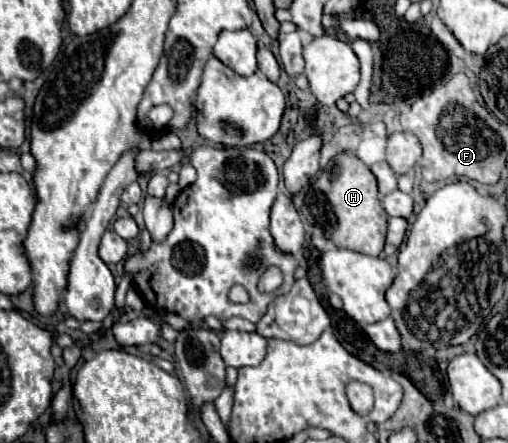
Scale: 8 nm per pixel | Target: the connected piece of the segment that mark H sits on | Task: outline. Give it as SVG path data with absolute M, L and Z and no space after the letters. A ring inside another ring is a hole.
M342 153L336 155L320 173L320 177L310 185L306 197L304 197L304 207L302 207L304 217L320 227L328 239L336 247L352 249L358 253L366 255L380 255L384 249L384 239L386 239L386 221L388 215L382 209L378 201L378 187L376 187L376 177L372 171L352 153ZM332 211L332 213L328 213ZM334 215L336 221L332 221Z

